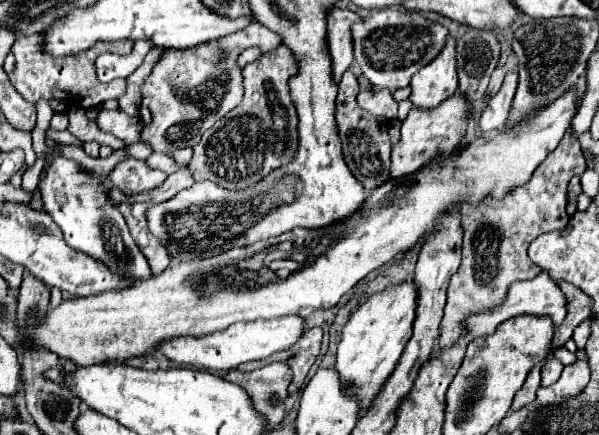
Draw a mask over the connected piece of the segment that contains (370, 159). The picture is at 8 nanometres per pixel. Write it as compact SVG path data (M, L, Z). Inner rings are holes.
M348 69L342 75L340 91L336 97L336 123L338 123L338 131L342 139L342 153L344 153L346 165L352 171L352 175L364 185L364 189L370 191L386 183L390 177L390 137L388 137L388 121L374 117L370 113L364 113L356 105L358 91L360 91L360 85L352 69Z

